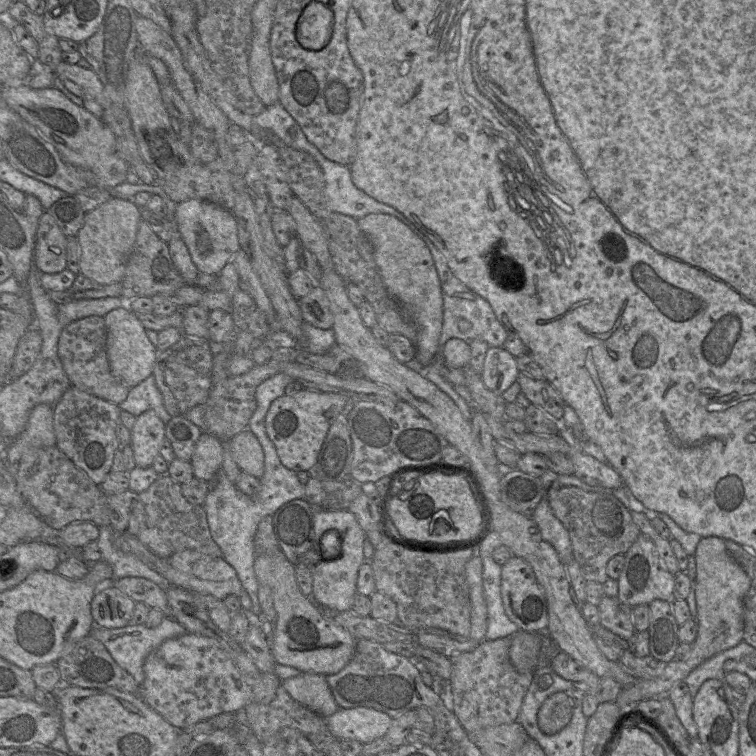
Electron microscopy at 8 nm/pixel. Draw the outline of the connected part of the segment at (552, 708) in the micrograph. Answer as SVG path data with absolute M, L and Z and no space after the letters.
M562 693L548 697L538 712L538 726L546 735L560 732L570 722L573 707L571 701Z

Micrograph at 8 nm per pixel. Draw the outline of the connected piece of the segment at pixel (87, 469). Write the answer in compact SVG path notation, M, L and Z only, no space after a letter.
M71 386L53 407L57 447L96 484L101 485L111 471L115 452L120 447L117 426L119 405Z

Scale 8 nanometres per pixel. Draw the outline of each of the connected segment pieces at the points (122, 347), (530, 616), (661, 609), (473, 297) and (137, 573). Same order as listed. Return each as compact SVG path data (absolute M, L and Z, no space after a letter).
M128 305L104 316L107 330L106 353L113 376L128 388L137 386L153 373L157 347L149 340L146 329Z
M512 556L501 569L501 597L503 607L508 618L514 622L519 631L544 633L548 625L547 602L541 586L531 566L522 558Z
M654 600L649 604L649 652L654 659L665 664L675 659L680 643L671 601Z
M422 234L427 245L439 277L443 296L443 323L439 339L442 347L451 338L458 338L470 344L473 340L480 339L490 347L503 347L508 335L507 329L498 320L491 305L483 297L466 287L451 271L444 256L435 245Z
M100 527L97 540L102 560L112 568L113 580L124 577L140 577L154 582L164 590L171 586L152 566L147 565L132 553L119 550L113 543L114 534L111 528Z

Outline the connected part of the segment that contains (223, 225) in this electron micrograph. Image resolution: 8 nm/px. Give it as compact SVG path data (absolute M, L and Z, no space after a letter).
M201 199L183 201L176 205L175 221L200 273L218 275L240 249L237 219L219 204Z

